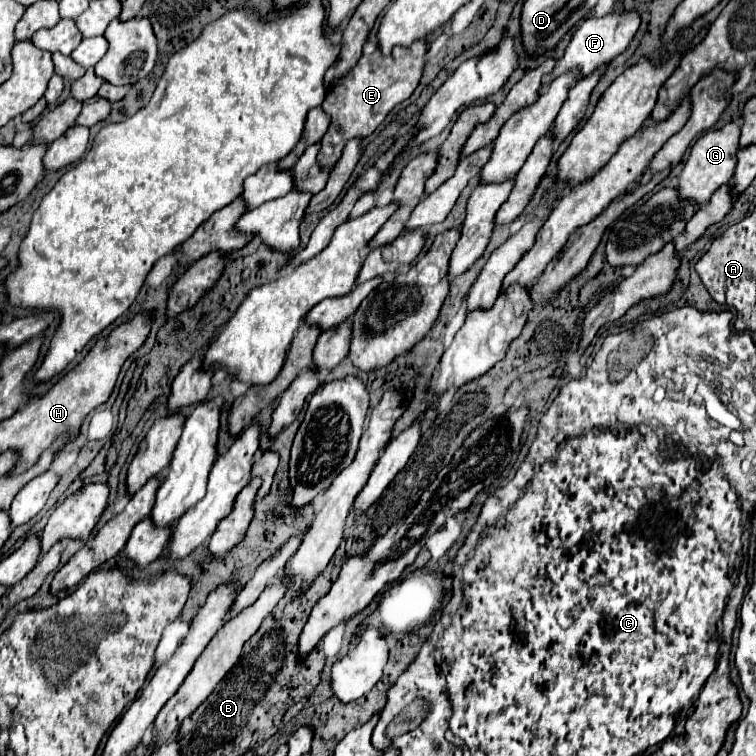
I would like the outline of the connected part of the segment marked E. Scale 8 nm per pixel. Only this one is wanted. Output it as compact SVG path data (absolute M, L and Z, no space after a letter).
M417 41L417 45L411 45L409 49L395 47L387 57L375 51L369 57L361 57L359 63L333 85L321 105L323 111L331 117L331 125L321 139L321 149L317 155L319 169L331 169L341 157L341 149L349 139L371 135L395 105L411 97L421 79L425 51L427 45L423 41Z

